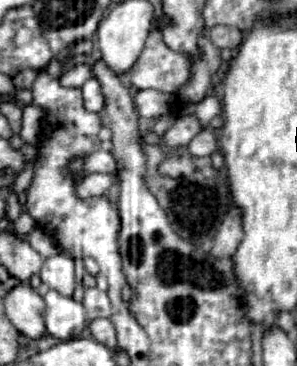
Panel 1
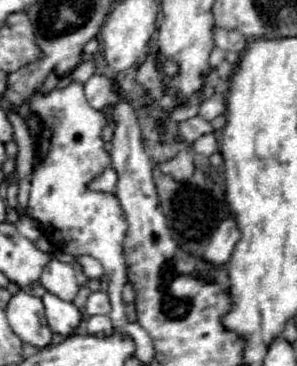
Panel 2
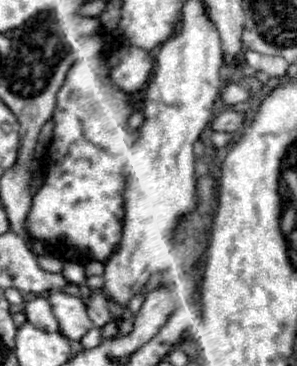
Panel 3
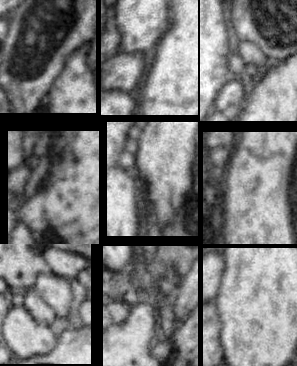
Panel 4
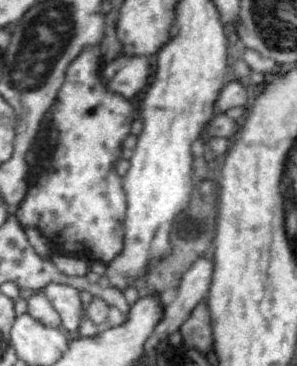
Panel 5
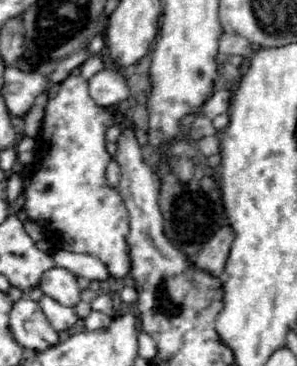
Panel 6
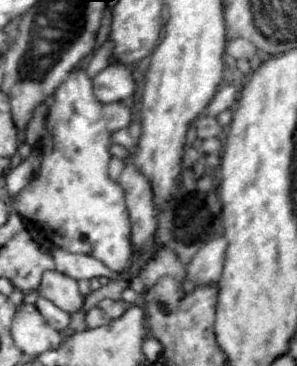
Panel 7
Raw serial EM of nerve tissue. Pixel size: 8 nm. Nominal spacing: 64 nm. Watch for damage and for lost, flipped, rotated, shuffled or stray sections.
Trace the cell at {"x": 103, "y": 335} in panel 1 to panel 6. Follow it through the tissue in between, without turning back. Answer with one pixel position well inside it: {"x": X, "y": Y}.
{"x": 95, "y": 321}

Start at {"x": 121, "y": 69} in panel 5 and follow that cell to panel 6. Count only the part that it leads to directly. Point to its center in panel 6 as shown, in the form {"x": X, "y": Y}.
{"x": 109, "y": 87}

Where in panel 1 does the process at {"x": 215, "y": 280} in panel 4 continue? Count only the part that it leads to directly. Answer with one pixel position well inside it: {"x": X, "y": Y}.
{"x": 230, "y": 235}

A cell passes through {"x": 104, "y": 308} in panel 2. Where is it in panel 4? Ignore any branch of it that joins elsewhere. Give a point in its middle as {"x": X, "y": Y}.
{"x": 119, "y": 315}

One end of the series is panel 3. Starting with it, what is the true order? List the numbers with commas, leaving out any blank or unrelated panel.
3, 5, 4, 7, 6, 2, 1

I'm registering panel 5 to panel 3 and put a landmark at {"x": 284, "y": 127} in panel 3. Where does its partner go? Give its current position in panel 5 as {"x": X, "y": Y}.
{"x": 286, "y": 132}

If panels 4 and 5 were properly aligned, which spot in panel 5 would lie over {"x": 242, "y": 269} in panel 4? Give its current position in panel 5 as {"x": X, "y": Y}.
{"x": 238, "y": 265}

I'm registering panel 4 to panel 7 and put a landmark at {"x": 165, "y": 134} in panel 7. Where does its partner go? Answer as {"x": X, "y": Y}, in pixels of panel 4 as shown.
{"x": 173, "y": 126}

